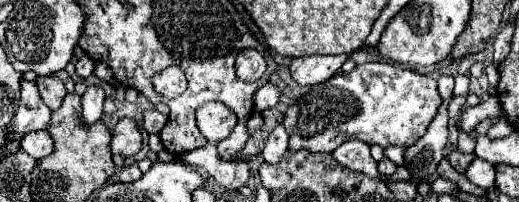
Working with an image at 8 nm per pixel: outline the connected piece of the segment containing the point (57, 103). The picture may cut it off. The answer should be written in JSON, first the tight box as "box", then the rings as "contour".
{"box":[36,76,66,110],"contour":[[[38,76],[36,86],[40,90],[40,96],[42,96],[44,104],[50,110],[58,110],[62,106],[62,100],[66,96],[66,88],[56,76]]]}

